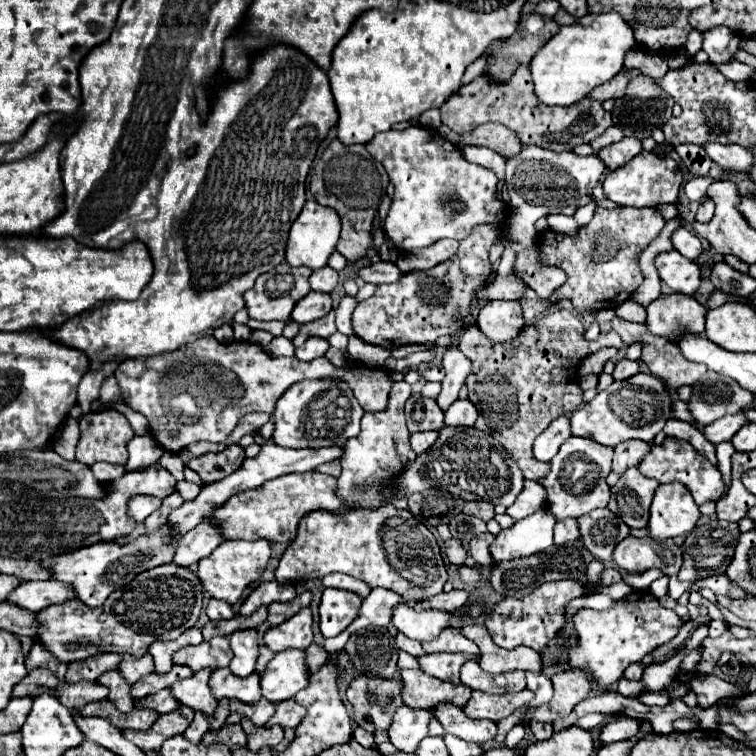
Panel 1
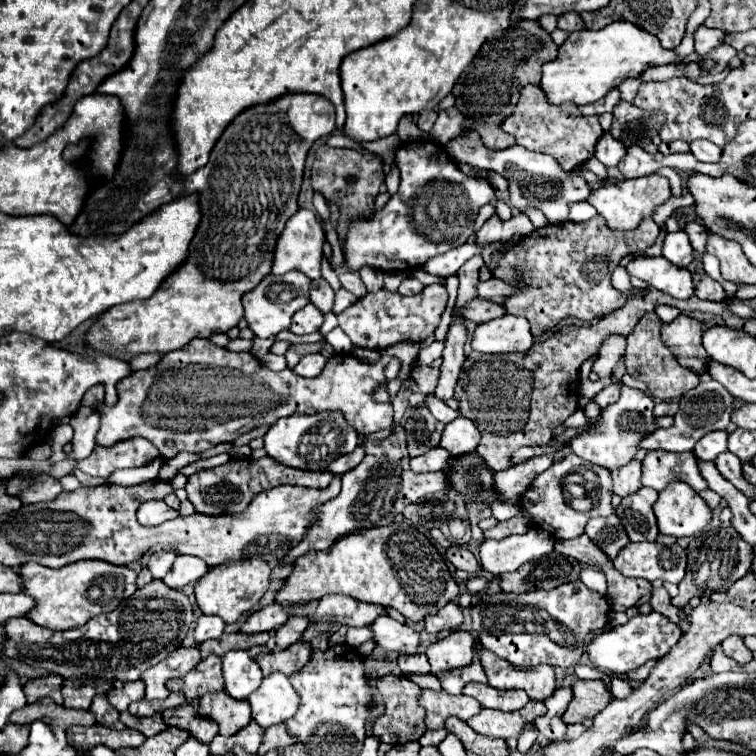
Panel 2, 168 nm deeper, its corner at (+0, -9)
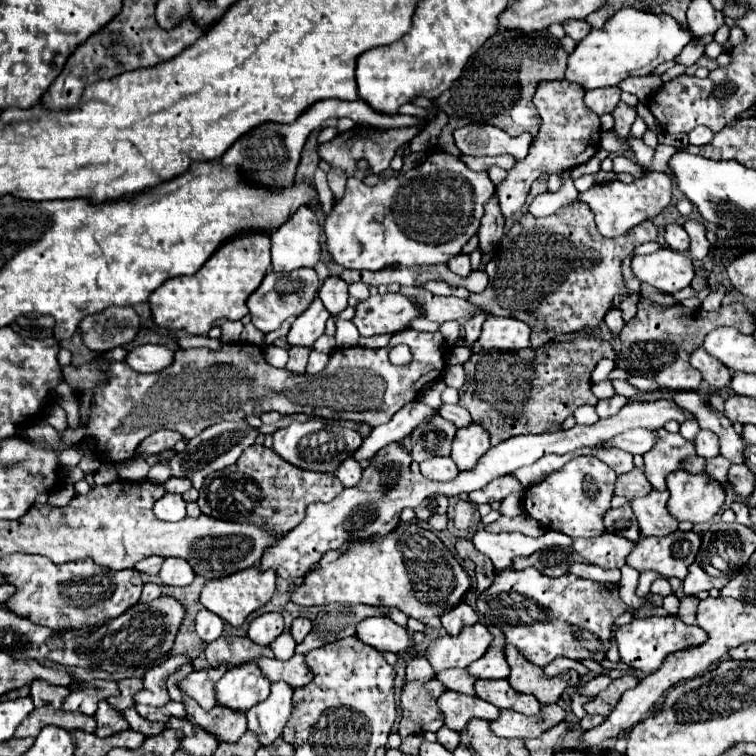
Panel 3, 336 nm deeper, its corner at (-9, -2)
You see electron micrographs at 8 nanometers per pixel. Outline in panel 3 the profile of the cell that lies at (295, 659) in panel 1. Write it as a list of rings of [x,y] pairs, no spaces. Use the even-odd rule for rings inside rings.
[[[273,683],[271,695],[247,711],[247,729],[253,731],[261,747],[271,745],[281,733],[293,713],[293,687]]]

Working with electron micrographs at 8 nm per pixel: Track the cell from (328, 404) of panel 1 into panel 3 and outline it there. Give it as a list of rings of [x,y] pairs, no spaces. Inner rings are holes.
[[[307,421],[307,423],[291,423],[285,429],[279,429],[273,435],[273,451],[277,455],[281,455],[281,459],[285,459],[287,463],[305,469],[305,471],[321,471],[321,473],[333,473],[337,471],[337,467],[351,457],[363,437],[355,431],[355,429],[345,429],[345,435],[337,435],[337,427],[335,425],[325,425],[321,421]]]

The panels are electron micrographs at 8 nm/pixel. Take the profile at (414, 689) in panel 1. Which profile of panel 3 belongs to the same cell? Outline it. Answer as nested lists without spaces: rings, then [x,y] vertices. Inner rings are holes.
[[[447,691],[439,699],[439,707],[445,713],[445,725],[453,731],[465,731],[467,723],[477,717],[485,721],[495,721],[499,717],[499,709],[491,703],[485,703],[483,699],[469,697],[457,691]]]

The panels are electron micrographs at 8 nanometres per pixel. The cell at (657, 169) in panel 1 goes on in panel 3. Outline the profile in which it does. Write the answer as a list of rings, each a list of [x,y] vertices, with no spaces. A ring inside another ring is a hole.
[[[651,171],[643,179],[635,179],[633,183],[625,185],[621,181],[605,181],[605,183],[595,183],[591,189],[579,193],[579,199],[589,205],[589,209],[595,215],[595,225],[603,237],[619,237],[625,235],[631,227],[655,219],[671,201],[671,189],[673,181],[667,173],[657,173]]]

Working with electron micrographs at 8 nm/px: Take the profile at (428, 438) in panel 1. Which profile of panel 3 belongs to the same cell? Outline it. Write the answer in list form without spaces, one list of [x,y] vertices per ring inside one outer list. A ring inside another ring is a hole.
[[[451,457],[445,459],[427,459],[425,463],[419,463],[419,469],[423,477],[431,481],[453,481],[457,477],[457,465]]]

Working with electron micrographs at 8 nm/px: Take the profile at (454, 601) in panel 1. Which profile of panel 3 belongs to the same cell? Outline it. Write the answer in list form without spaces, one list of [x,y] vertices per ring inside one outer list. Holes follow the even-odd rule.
[[[459,603],[457,607],[453,607],[451,611],[447,611],[443,617],[441,617],[441,623],[445,627],[445,631],[449,635],[459,635],[461,629],[465,625],[475,625],[479,623],[479,615],[473,607],[469,607],[467,603]]]

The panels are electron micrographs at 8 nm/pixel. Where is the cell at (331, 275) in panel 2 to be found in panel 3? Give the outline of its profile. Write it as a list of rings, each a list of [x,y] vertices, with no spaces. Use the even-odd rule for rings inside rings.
[[[317,168],[315,172],[314,185],[322,204],[322,210],[325,215],[328,215],[332,211],[335,201],[328,185],[327,174],[320,168]]]

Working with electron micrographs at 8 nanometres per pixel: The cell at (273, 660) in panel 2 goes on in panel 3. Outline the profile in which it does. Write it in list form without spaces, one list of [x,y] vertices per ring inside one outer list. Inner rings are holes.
[[[293,655],[289,661],[277,661],[277,659],[267,659],[261,657],[257,661],[257,667],[261,669],[261,673],[271,681],[285,681],[287,685],[291,685],[293,689],[305,687],[311,681],[311,671],[305,665],[303,655]]]

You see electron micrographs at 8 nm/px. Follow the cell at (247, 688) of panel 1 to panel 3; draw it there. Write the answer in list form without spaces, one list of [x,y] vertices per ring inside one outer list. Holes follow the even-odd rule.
[[[183,699],[187,709],[187,719],[211,733],[221,743],[233,743],[245,733],[245,715],[233,715],[231,711],[221,711],[221,707],[213,707],[211,711],[203,711],[193,703],[193,699]]]

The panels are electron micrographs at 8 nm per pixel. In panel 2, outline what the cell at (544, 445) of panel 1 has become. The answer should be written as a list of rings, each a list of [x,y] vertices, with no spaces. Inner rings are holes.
[[[562,446],[560,450],[552,452],[552,454],[542,454],[542,456],[534,456],[526,462],[520,462],[516,466],[510,466],[508,470],[504,472],[494,472],[494,478],[496,478],[496,490],[500,490],[500,494],[504,494],[504,498],[508,498],[508,502],[514,502],[518,504],[520,496],[524,494],[524,490],[528,490],[532,478],[544,470],[548,470],[552,464],[554,464],[554,456],[562,452],[564,456],[570,450],[570,446]]]

